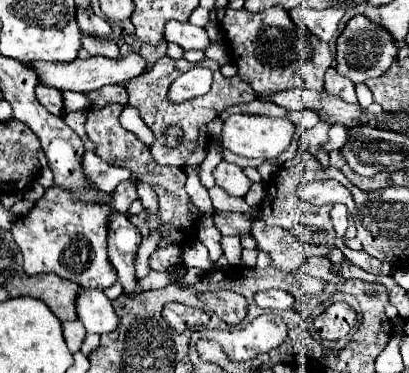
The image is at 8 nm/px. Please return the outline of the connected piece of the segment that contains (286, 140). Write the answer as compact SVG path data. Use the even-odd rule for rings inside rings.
M230 115L224 121L222 129L222 145L224 149L250 157L250 159L272 159L278 157L292 141L294 125L288 119L272 119L272 117L260 117L260 115Z

